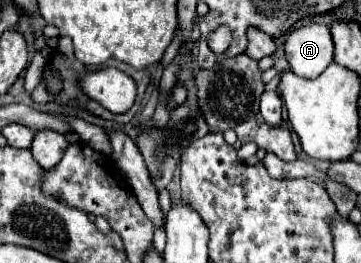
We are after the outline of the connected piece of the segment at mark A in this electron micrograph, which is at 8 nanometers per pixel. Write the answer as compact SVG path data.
M308 24L292 30L284 46L292 72L302 78L320 76L334 58L332 36L326 24Z

